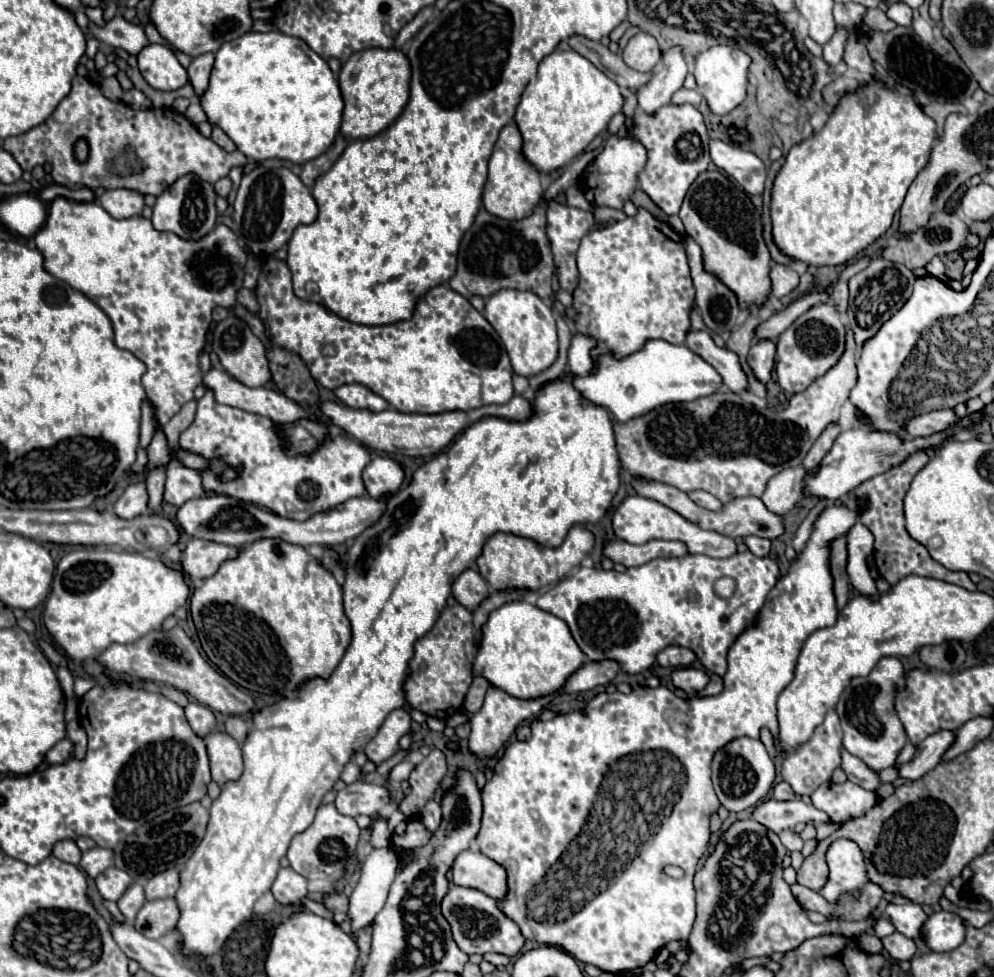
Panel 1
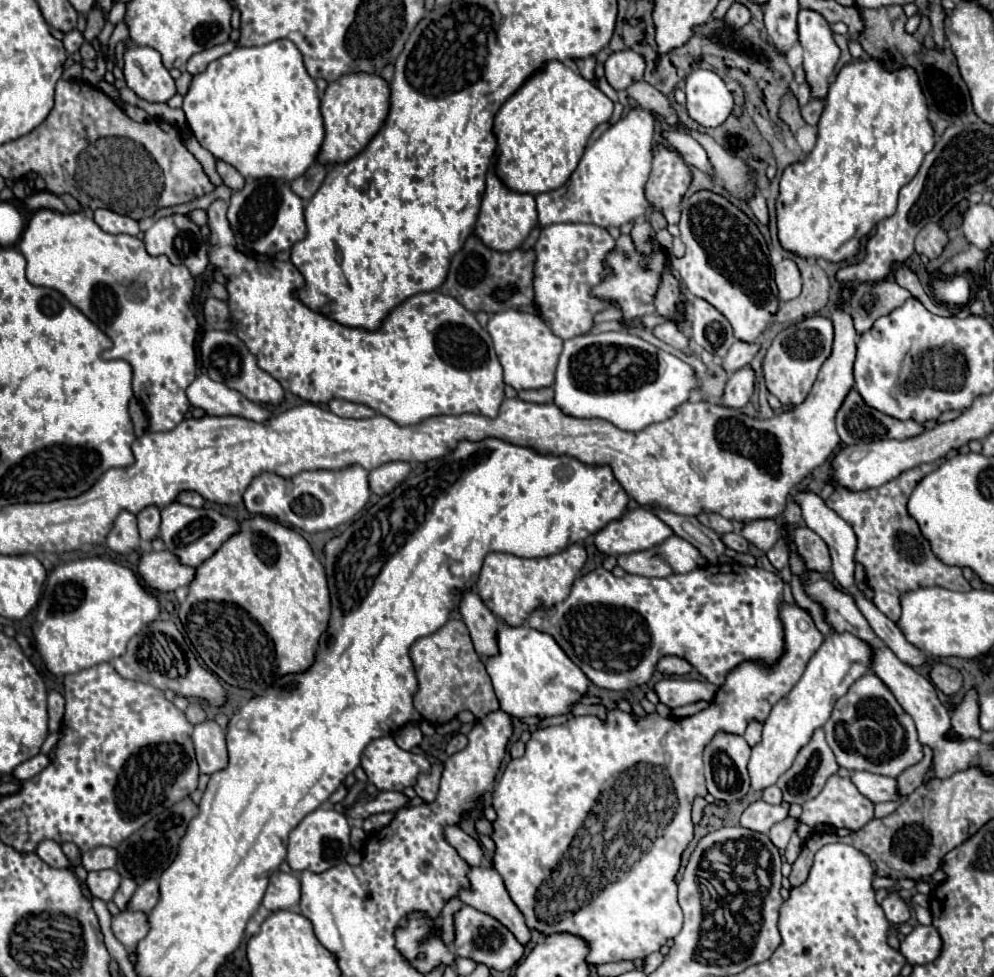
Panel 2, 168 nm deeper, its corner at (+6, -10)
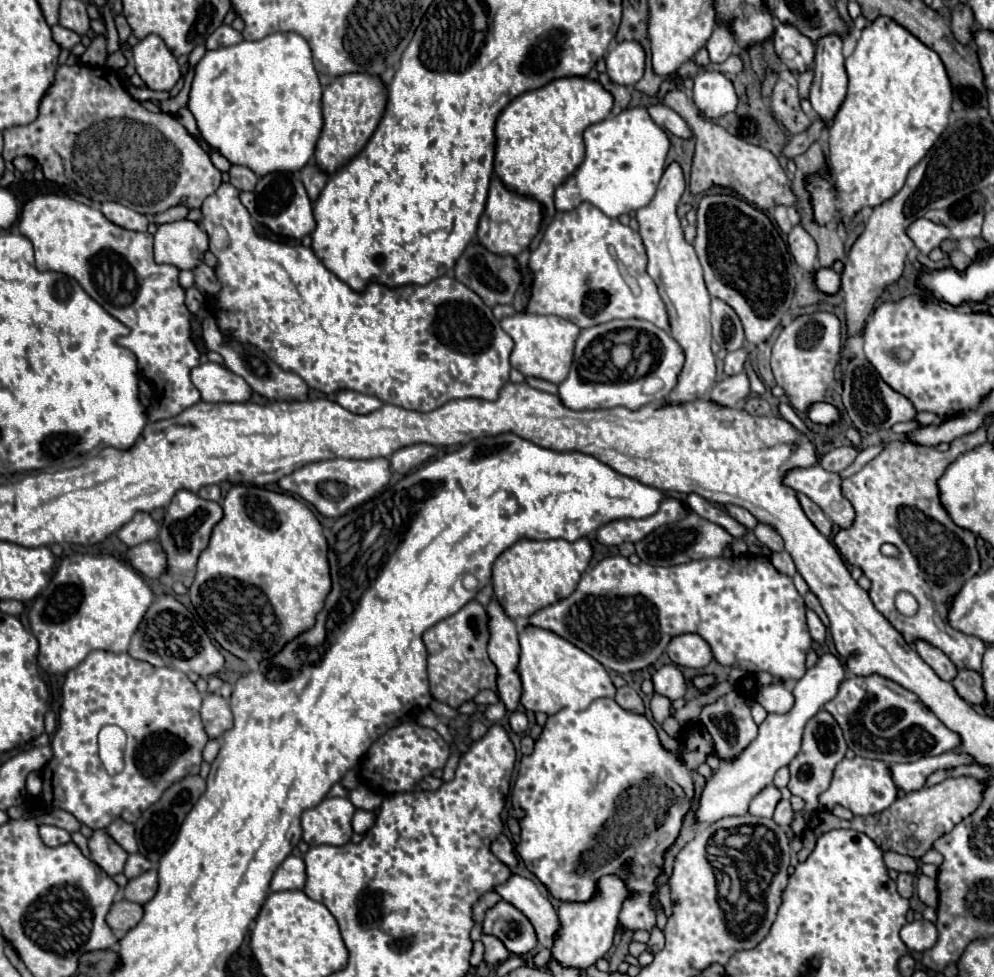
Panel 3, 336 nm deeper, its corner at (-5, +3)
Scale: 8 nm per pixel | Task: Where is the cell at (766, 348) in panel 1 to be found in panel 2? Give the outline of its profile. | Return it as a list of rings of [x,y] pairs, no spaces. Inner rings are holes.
[[[744,367],[744,369],[738,369],[736,373],[732,373],[732,377],[726,385],[722,403],[726,407],[734,407],[734,409],[744,407],[754,393],[754,381],[756,381],[756,377],[754,377],[752,367]]]

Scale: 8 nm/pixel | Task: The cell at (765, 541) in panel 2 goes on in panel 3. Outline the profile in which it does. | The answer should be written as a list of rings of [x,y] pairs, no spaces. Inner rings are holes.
[[[757,524],[755,536],[757,536],[757,540],[759,540],[763,546],[767,546],[771,552],[781,552],[781,550],[783,550],[783,538],[781,538],[771,526],[767,526],[767,524]]]

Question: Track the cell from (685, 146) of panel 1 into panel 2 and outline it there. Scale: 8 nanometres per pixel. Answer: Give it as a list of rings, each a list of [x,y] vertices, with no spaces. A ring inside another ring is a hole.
[[[654,145],[652,149],[652,173],[646,183],[646,199],[656,207],[668,223],[680,220],[680,203],[690,187],[692,171],[668,145]]]

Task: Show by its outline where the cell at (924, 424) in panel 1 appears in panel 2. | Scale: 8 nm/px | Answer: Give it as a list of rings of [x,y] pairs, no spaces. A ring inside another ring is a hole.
[[[850,391],[836,415],[836,429],[844,445],[872,443],[880,439],[908,439],[924,431],[922,423],[898,421],[864,405],[858,391]]]

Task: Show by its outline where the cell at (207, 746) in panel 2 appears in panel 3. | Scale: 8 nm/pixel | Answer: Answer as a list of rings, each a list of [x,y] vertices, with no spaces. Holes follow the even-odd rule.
[[[205,694],[201,706],[201,720],[209,738],[219,738],[233,724],[229,702],[219,694]]]

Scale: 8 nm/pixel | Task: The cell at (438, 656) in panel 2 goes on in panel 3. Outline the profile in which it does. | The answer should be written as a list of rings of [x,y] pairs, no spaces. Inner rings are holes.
[[[471,600],[459,612],[437,622],[423,634],[423,642],[429,652],[427,668],[431,696],[435,700],[445,702],[451,708],[459,708],[463,702],[471,700],[481,688],[495,690],[497,670],[487,656],[487,640],[489,640],[489,614],[485,606],[481,606],[477,600]]]

